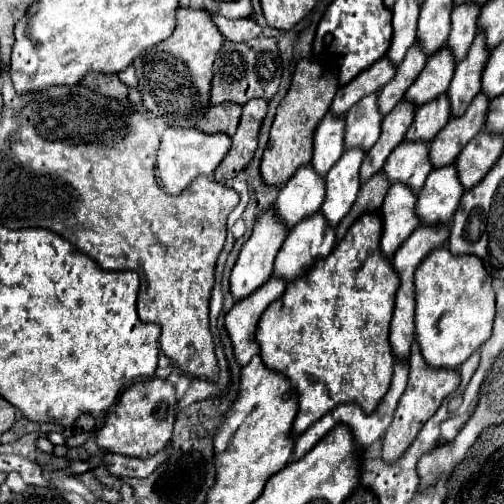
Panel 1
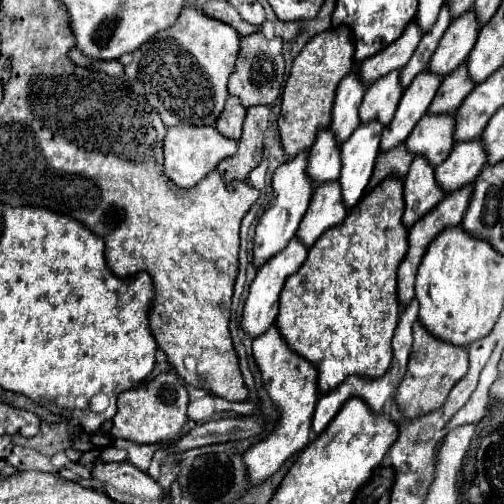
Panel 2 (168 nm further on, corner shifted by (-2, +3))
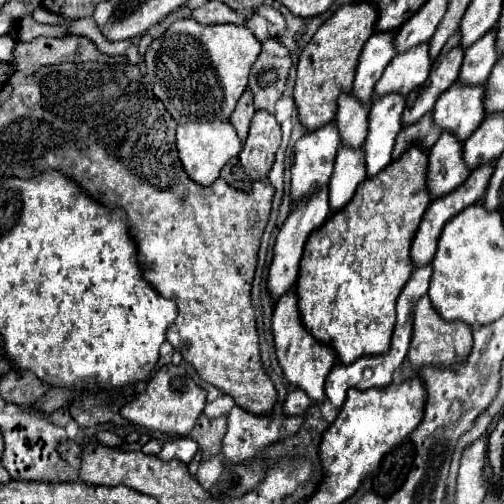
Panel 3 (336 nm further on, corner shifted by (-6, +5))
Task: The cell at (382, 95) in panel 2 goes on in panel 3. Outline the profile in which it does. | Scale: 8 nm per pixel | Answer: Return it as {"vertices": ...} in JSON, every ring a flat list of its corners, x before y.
{"vertices":[[418,44,418,48,410,48,410,52,402,52,402,56,394,56,386,66,382,78,376,82,376,96,384,96,390,92,402,92,404,96,418,88,432,70,432,58,428,52,428,44]]}

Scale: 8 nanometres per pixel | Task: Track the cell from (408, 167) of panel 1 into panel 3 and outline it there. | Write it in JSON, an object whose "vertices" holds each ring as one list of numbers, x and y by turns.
{"vertices":[[454,82,434,106,436,126,454,132,460,140,466,140,484,120,484,96,486,86,458,88,458,82]]}

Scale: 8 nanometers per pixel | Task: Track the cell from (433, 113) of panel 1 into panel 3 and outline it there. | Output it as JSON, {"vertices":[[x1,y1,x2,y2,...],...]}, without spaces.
{"vertices":[[492,28,478,42,474,42,470,48,466,48,458,82,462,82,462,84,482,84,490,76,492,66,500,58,500,52,496,50,494,40,496,40,496,32]]}

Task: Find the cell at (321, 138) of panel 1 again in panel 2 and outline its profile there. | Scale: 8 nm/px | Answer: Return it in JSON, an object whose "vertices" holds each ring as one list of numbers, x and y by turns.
{"vertices":[[354,70,340,82,340,86,336,90,330,130,338,144,342,144,360,124,358,106,362,102,364,90,366,90,366,86,362,86,362,82,358,80,358,74]]}

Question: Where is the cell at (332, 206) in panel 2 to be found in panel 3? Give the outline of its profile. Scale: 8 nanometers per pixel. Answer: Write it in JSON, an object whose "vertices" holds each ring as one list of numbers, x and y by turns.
{"vertices":[[340,146,330,178,330,212,346,206,364,178,366,168,362,168,362,148]]}

